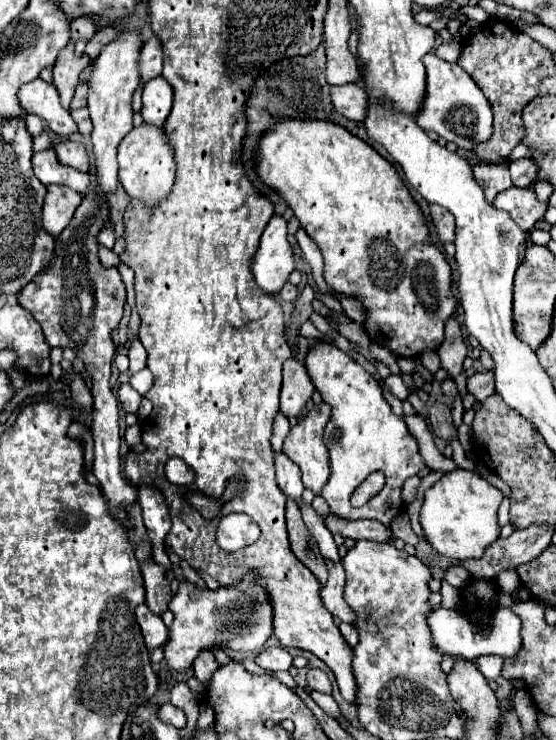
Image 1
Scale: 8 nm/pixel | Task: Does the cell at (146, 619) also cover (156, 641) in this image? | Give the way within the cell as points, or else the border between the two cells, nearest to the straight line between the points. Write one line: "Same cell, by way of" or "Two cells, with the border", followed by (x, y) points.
Same cell, by way of (152, 630)

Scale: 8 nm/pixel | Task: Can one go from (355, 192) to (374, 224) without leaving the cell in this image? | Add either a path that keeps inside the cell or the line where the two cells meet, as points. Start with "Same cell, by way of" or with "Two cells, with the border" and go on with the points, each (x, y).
Same cell, by way of (363, 205)

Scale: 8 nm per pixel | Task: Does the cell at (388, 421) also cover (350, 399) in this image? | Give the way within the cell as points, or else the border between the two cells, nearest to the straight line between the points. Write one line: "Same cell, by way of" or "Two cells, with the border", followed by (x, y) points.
Same cell, by way of (368, 416)

